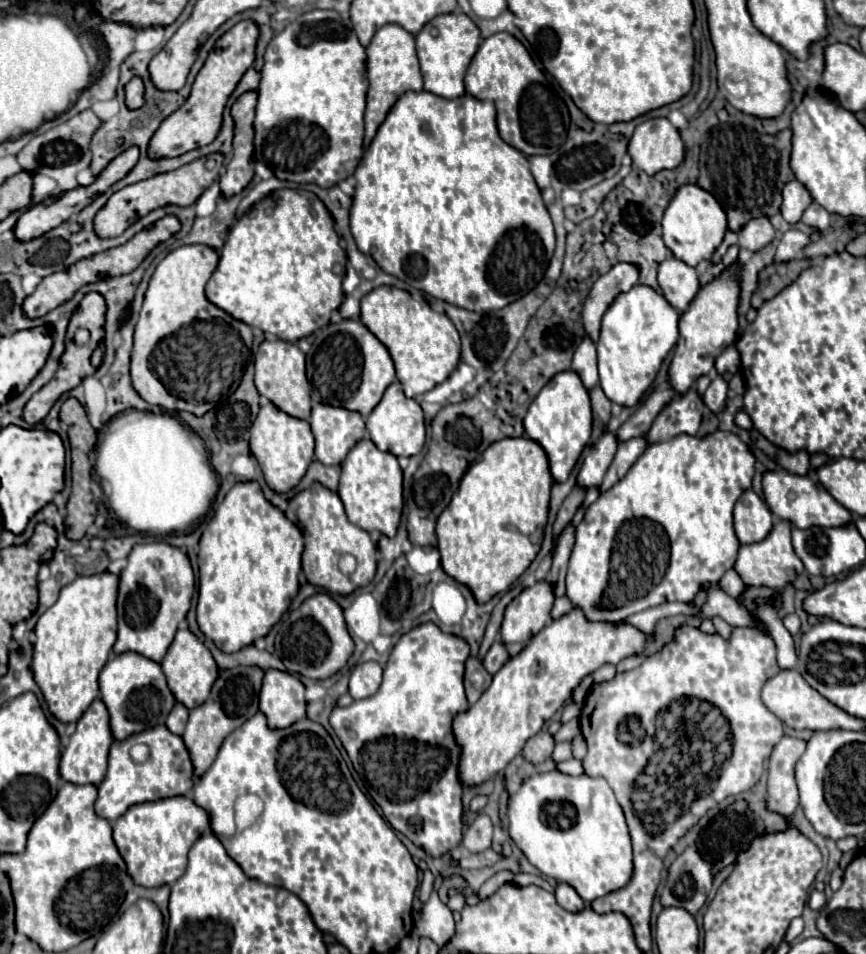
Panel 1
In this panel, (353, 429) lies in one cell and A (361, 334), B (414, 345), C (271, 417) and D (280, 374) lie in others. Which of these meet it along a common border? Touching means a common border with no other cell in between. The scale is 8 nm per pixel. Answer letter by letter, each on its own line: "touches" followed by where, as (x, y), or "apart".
A: touches (340, 406)
B: apart
C: touches (313, 438)
D: touches (310, 411)

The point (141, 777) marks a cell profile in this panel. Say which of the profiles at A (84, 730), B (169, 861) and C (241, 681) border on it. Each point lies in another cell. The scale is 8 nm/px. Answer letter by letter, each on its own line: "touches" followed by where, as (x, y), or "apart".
A: touches (106, 764)
B: touches (150, 801)
C: touches (189, 754)

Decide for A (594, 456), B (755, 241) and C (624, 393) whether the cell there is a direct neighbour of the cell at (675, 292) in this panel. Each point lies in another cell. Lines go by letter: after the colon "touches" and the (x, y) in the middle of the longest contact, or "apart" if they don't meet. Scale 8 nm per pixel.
A: apart
B: apart
C: touches (669, 303)

